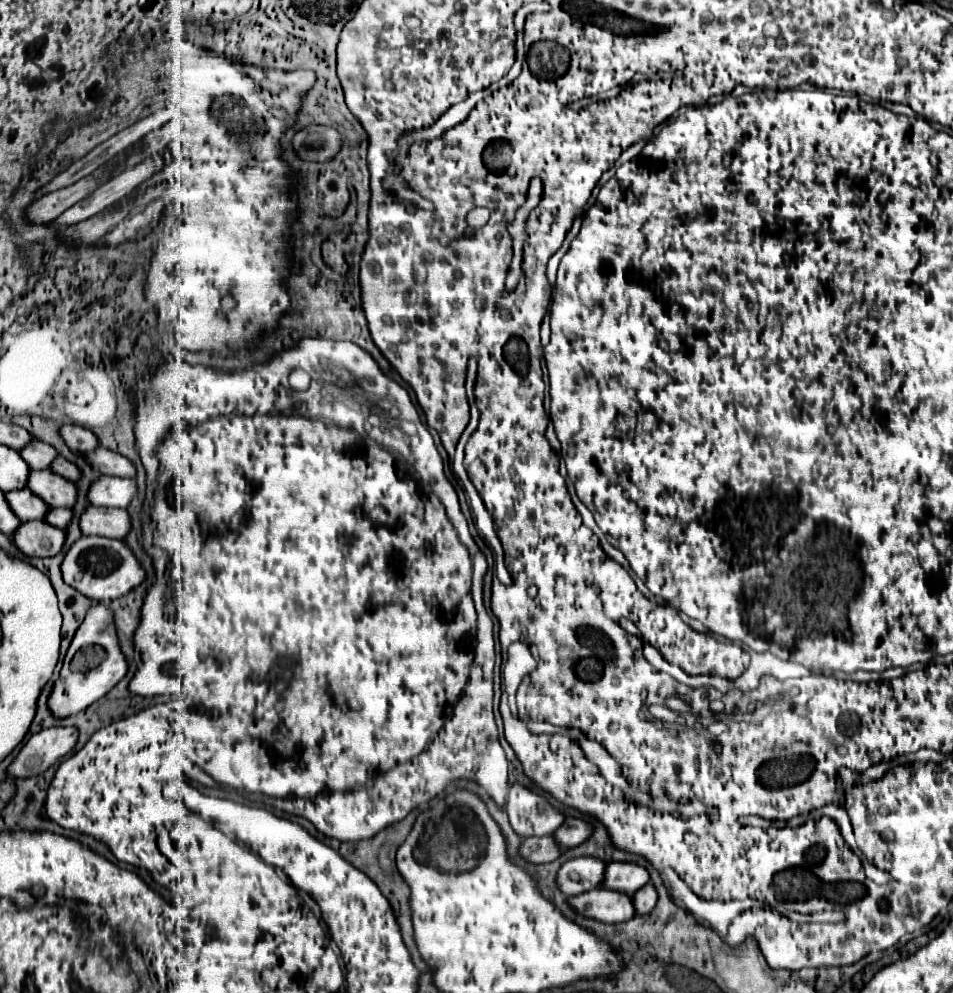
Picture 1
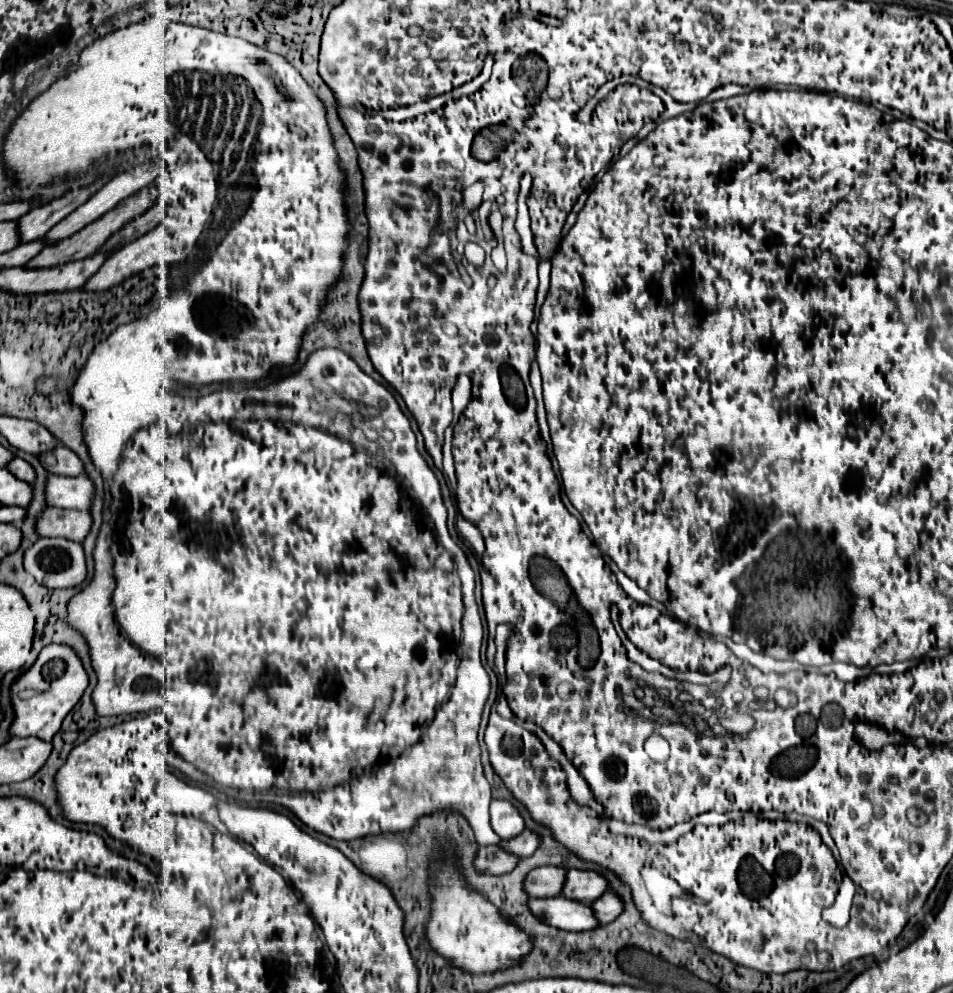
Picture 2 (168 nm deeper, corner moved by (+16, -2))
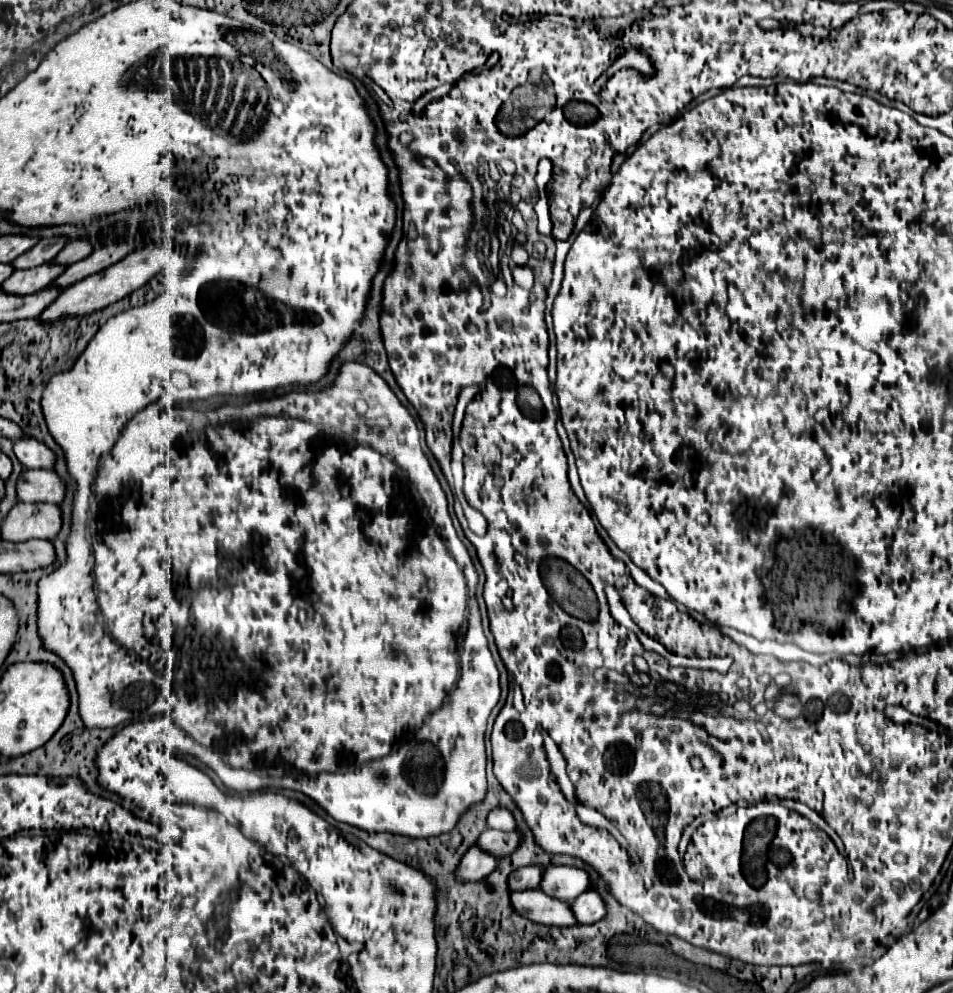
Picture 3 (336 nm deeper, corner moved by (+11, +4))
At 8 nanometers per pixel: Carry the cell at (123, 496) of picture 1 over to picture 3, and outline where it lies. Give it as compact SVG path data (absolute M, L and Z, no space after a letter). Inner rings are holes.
M27 469L17 481L19 501L33 503L63 503L65 483L51 469Z

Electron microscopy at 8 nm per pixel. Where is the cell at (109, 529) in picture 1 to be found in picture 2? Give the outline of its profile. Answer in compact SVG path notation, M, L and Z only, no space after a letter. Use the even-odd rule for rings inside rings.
M58 507L42 509L36 521L38 537L64 537L70 541L84 541L92 525L88 511L68 511Z

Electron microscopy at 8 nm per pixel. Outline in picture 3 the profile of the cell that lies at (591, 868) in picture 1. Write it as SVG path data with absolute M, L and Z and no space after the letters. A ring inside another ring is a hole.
M521 867L509 875L509 887L511 891L525 891L525 889L537 889L541 883L541 869L539 867Z

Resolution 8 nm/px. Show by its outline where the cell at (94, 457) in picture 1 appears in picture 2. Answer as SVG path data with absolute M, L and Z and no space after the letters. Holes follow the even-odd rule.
M56 445L52 451L42 453L40 461L44 465L44 469L48 473L56 473L56 475L68 475L68 477L76 477L84 473L82 461L76 457L76 453L72 453L68 447L64 445Z

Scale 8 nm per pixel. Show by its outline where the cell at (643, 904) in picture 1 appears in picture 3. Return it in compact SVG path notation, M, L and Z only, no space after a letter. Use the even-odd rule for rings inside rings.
M597 891L581 893L581 897L577 897L571 903L571 909L581 925L597 923L597 921L601 921L601 917L605 917L605 901L601 899L601 895Z

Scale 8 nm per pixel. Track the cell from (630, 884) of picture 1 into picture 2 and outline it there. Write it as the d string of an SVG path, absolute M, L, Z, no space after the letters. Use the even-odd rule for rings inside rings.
M568 869L562 895L578 903L592 903L606 891L606 879L594 871Z

